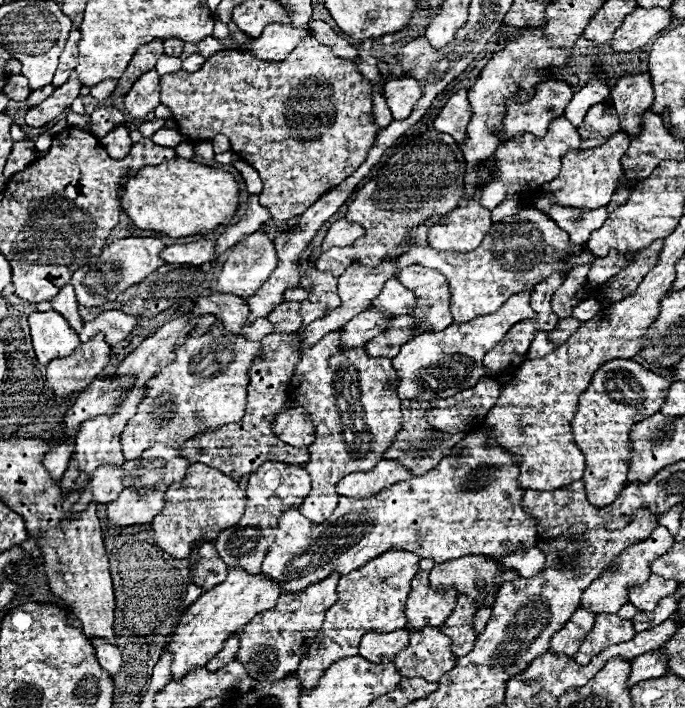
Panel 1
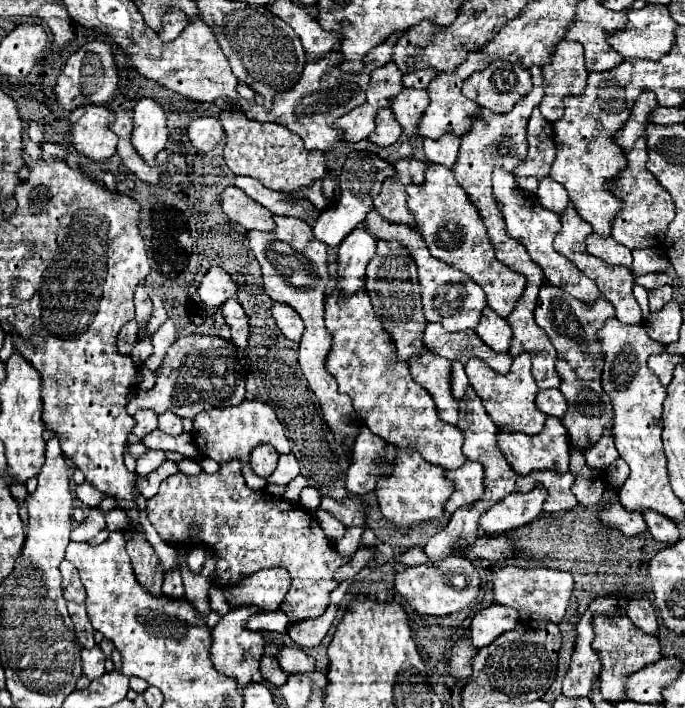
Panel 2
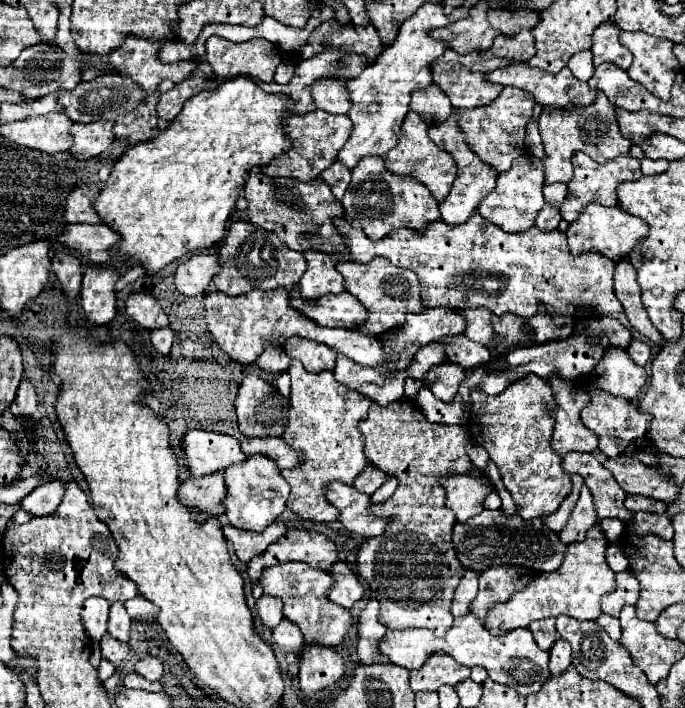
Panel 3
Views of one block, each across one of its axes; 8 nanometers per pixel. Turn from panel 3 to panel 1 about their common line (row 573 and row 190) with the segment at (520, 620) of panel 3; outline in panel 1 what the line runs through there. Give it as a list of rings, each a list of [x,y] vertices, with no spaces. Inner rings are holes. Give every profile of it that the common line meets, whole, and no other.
[[[616,132],[600,148],[570,150],[562,158],[560,176],[554,178],[552,182],[546,182],[544,188],[540,186],[540,190],[554,192],[558,204],[564,204],[564,206],[578,206],[578,208],[592,208],[592,210],[598,208],[598,206],[604,206],[604,204],[610,202],[610,198],[614,194],[616,180],[620,178],[620,172],[622,172],[620,158],[628,150],[628,146],[630,146],[628,134],[626,132]]]

